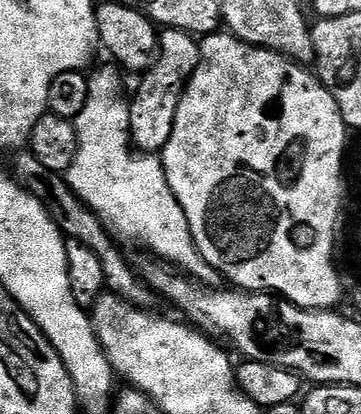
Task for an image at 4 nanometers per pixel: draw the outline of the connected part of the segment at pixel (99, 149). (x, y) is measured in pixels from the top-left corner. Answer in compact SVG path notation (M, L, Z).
M107 66L88 75L90 97L82 108L82 113L78 113L74 120L78 133L78 157L74 157L74 165L70 165L66 176L72 192L121 240L129 239L130 242L145 247L155 258L172 264L173 268L179 269L209 289L219 288L222 277L206 262L202 253L198 253L196 242L190 233L190 225L186 221L186 213L182 213L182 205L178 205L178 197L174 197L170 181L166 181L163 158L159 154L141 153L133 148L129 100L126 95L124 99L125 76L119 66Z

